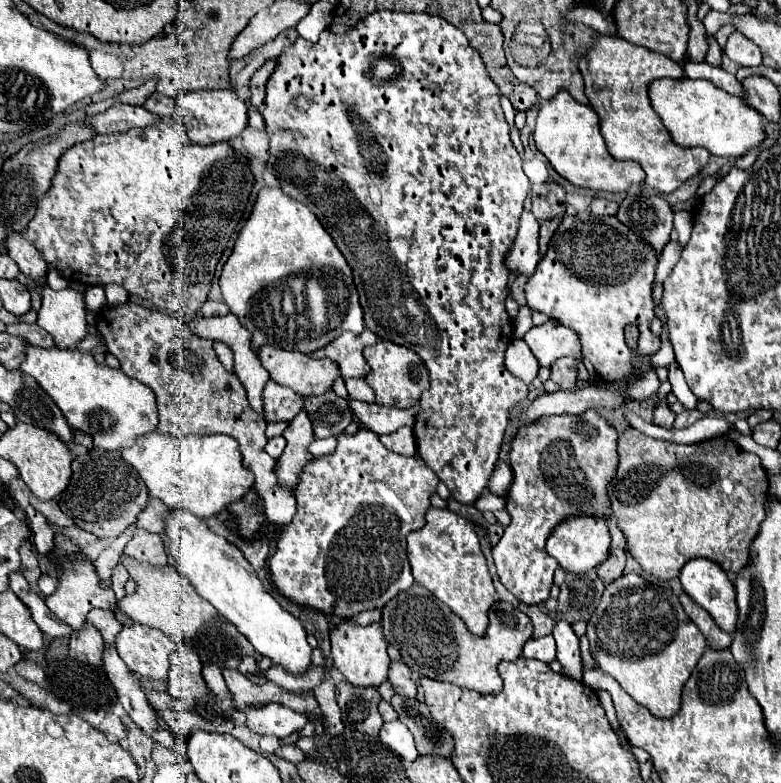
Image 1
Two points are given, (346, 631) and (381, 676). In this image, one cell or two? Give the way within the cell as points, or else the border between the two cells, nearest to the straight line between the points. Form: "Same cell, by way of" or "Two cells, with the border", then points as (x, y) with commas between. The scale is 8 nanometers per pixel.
Same cell, by way of (352, 634), (376, 660)

